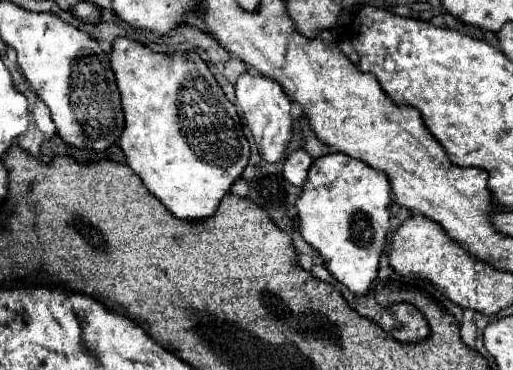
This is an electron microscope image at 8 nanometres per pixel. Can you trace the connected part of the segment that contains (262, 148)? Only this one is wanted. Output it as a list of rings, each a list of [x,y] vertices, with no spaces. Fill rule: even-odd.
[[[242,73],[238,77],[234,89],[236,89],[238,105],[242,107],[246,123],[254,135],[260,157],[270,163],[280,161],[284,157],[284,149],[286,149],[290,135],[292,135],[292,117],[290,117],[290,103],[292,101],[288,99],[288,95],[282,91],[282,87],[276,81],[272,81],[264,75]]]

